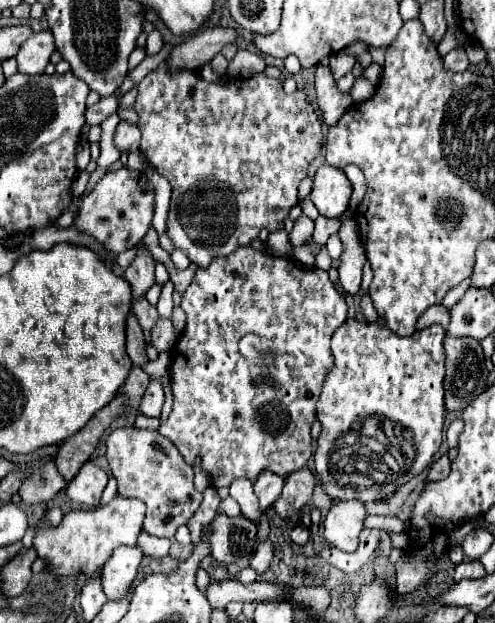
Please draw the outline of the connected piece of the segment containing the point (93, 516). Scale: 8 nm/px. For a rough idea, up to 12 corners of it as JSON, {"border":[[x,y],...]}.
{"border":[[116,495],[36,525],[54,577],[92,577],[116,547],[136,545],[146,507]]}

